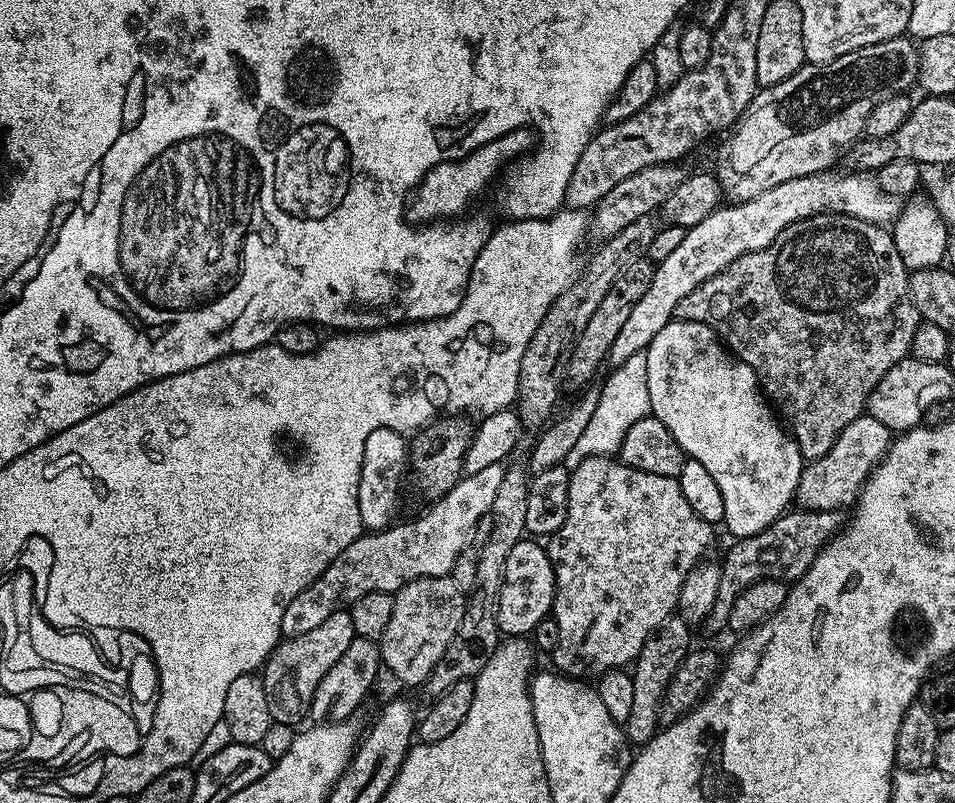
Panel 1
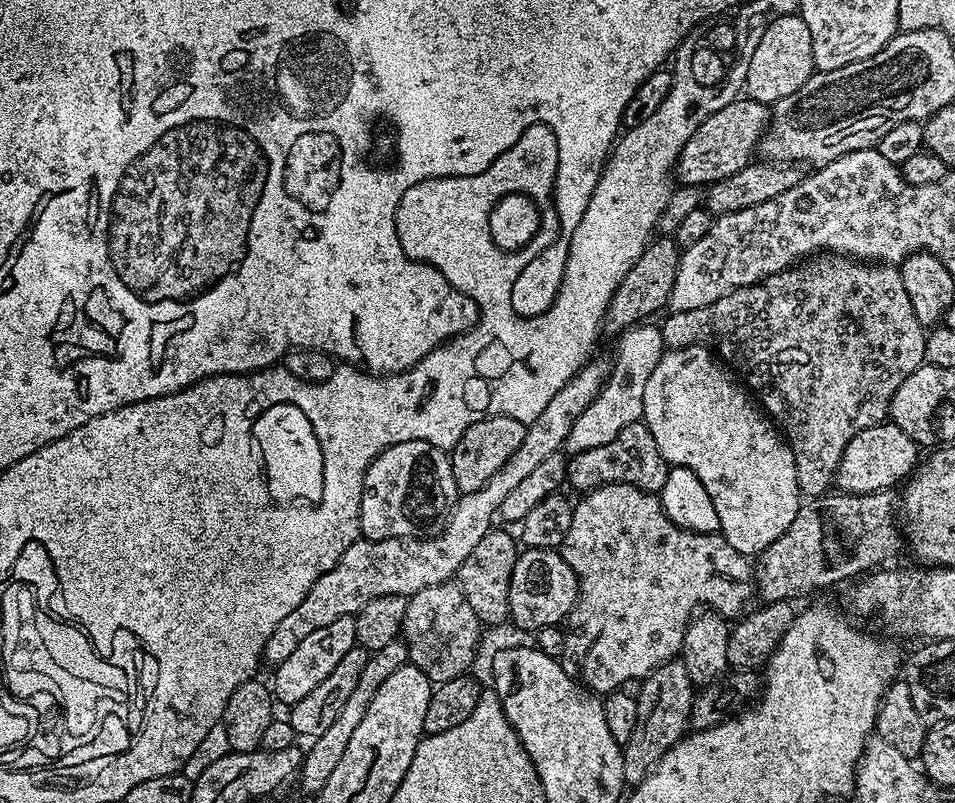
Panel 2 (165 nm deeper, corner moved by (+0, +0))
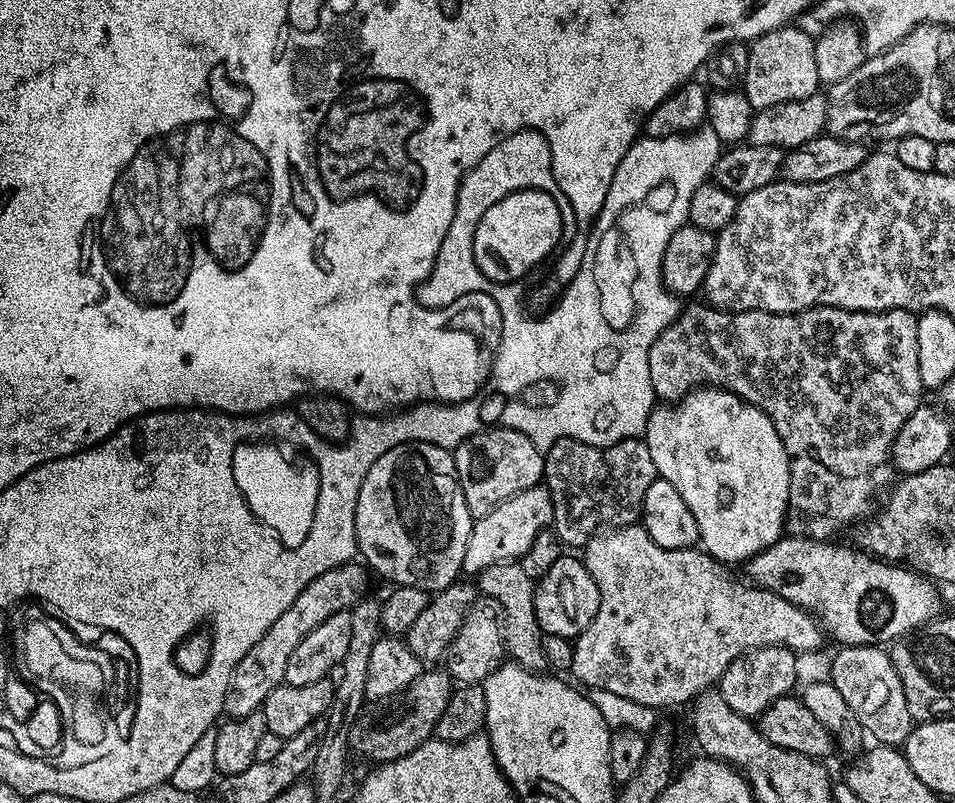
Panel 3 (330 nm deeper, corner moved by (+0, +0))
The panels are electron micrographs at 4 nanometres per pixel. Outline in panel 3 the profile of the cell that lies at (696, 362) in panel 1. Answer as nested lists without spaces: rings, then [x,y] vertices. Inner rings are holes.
[[[696,386],[675,402],[653,407],[648,415],[646,443],[659,479],[670,482],[682,494],[682,502],[690,506],[698,522],[703,551],[732,566],[735,560],[751,561],[781,539],[789,511],[790,464],[774,422],[761,408],[721,387]]]

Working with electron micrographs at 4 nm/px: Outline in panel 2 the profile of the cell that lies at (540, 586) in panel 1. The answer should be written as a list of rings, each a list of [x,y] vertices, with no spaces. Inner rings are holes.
[[[524,548],[517,555],[511,578],[510,620],[520,628],[535,630],[542,626],[560,626],[572,614],[576,599],[580,596],[580,580],[570,566],[560,557],[559,551]]]

